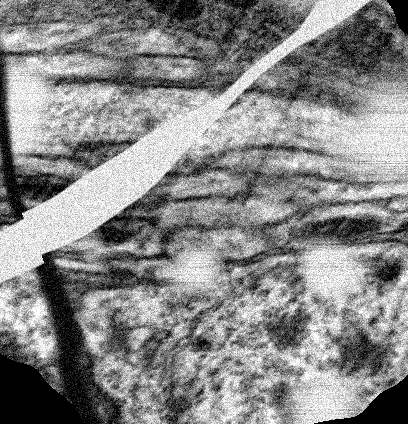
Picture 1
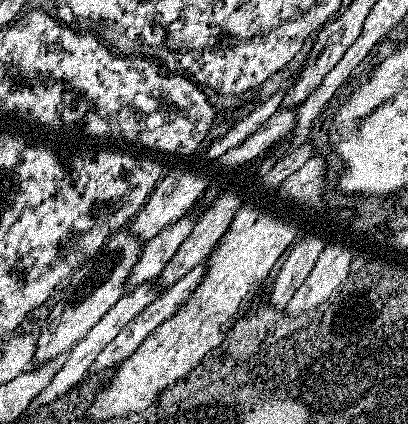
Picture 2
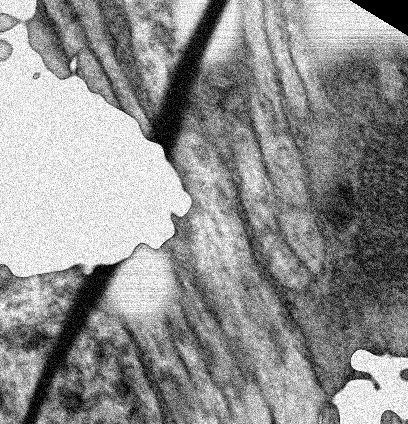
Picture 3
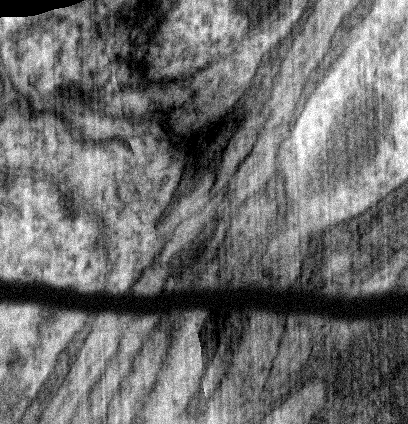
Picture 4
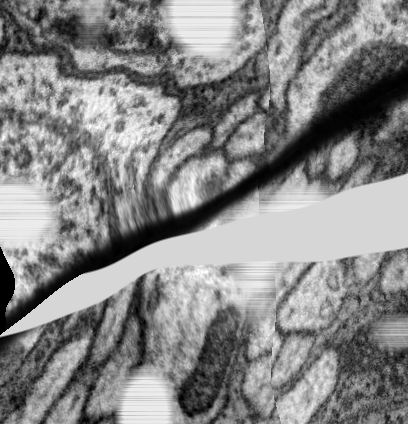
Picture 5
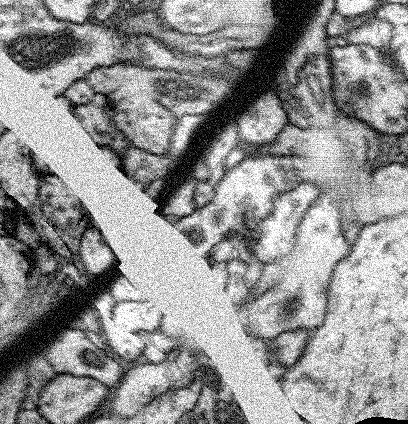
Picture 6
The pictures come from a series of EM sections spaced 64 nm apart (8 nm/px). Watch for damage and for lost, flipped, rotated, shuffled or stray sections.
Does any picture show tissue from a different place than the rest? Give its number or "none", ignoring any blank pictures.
6

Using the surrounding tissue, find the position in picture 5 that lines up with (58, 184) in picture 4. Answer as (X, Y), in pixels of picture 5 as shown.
(63, 117)

